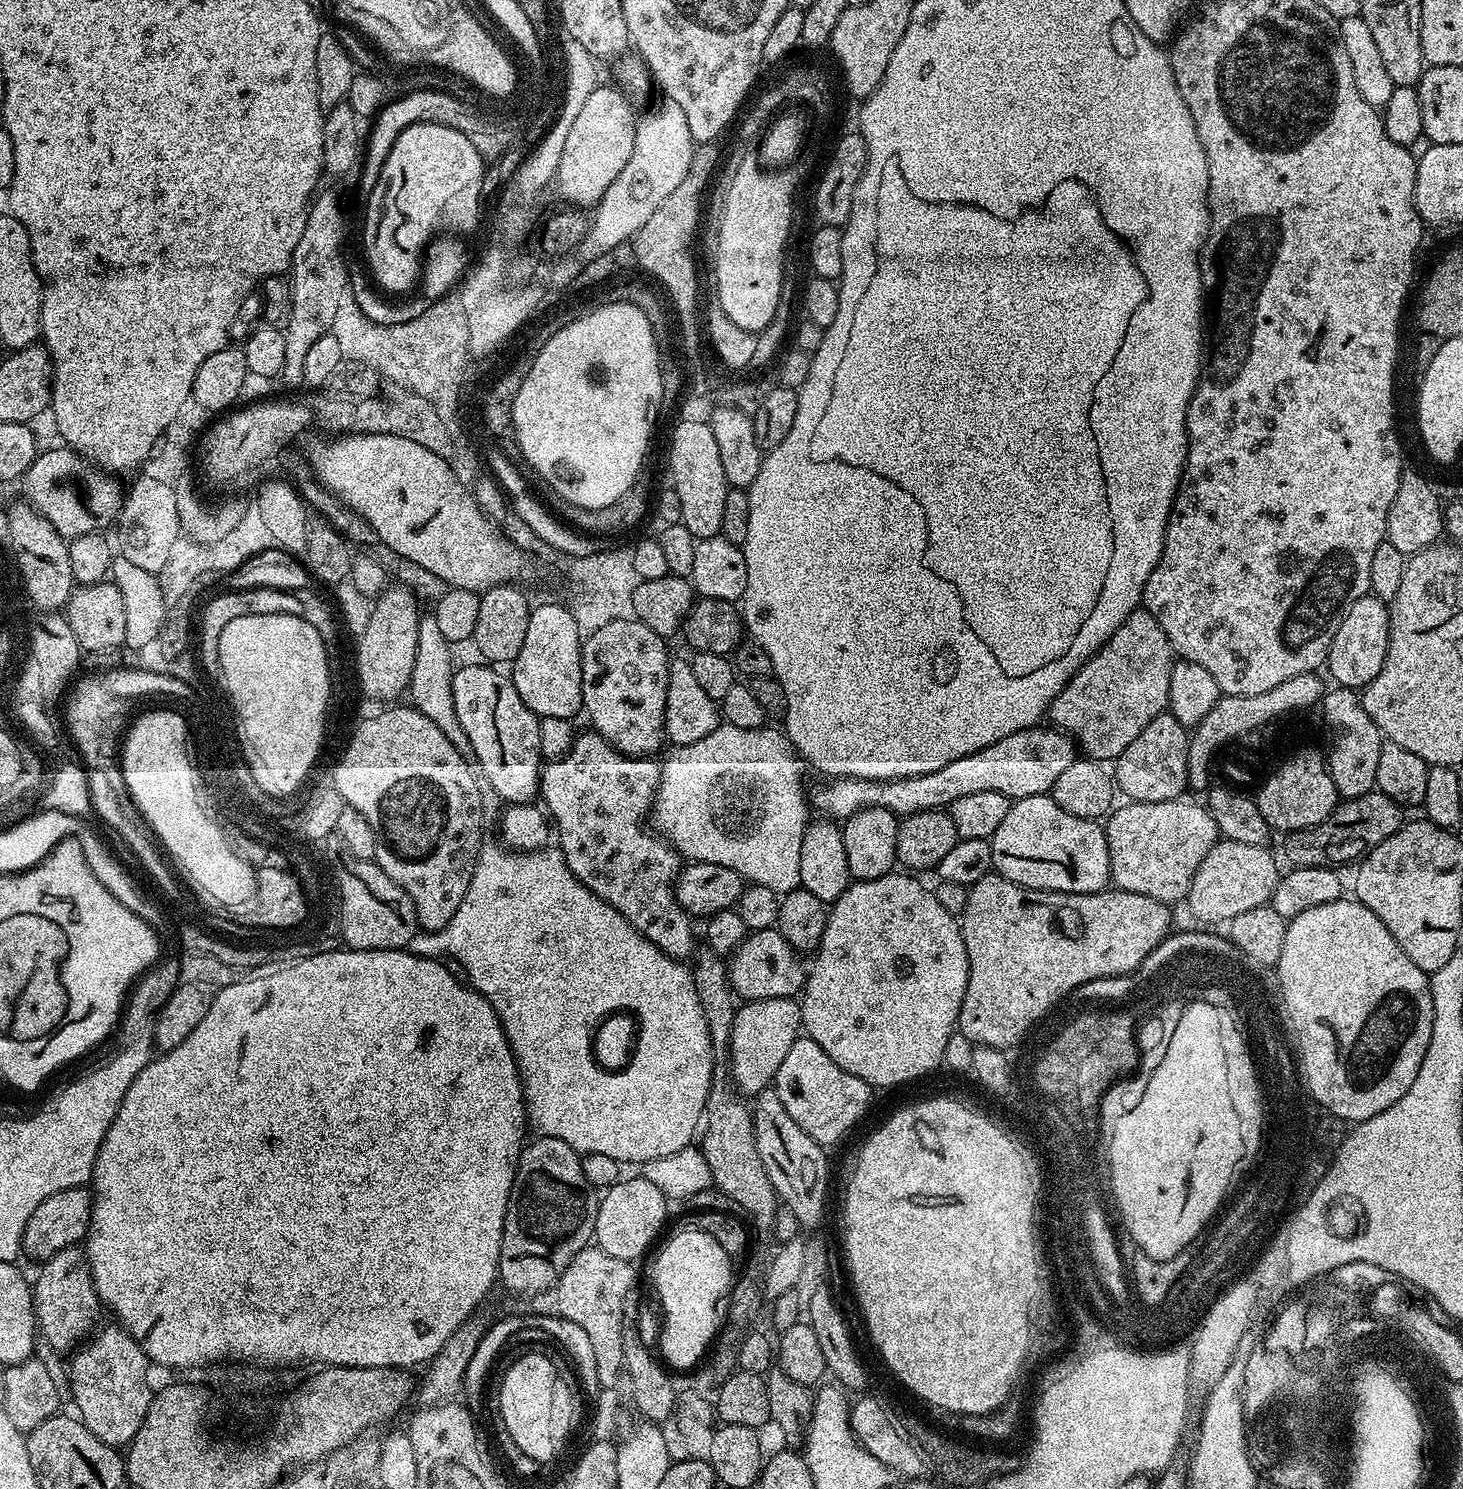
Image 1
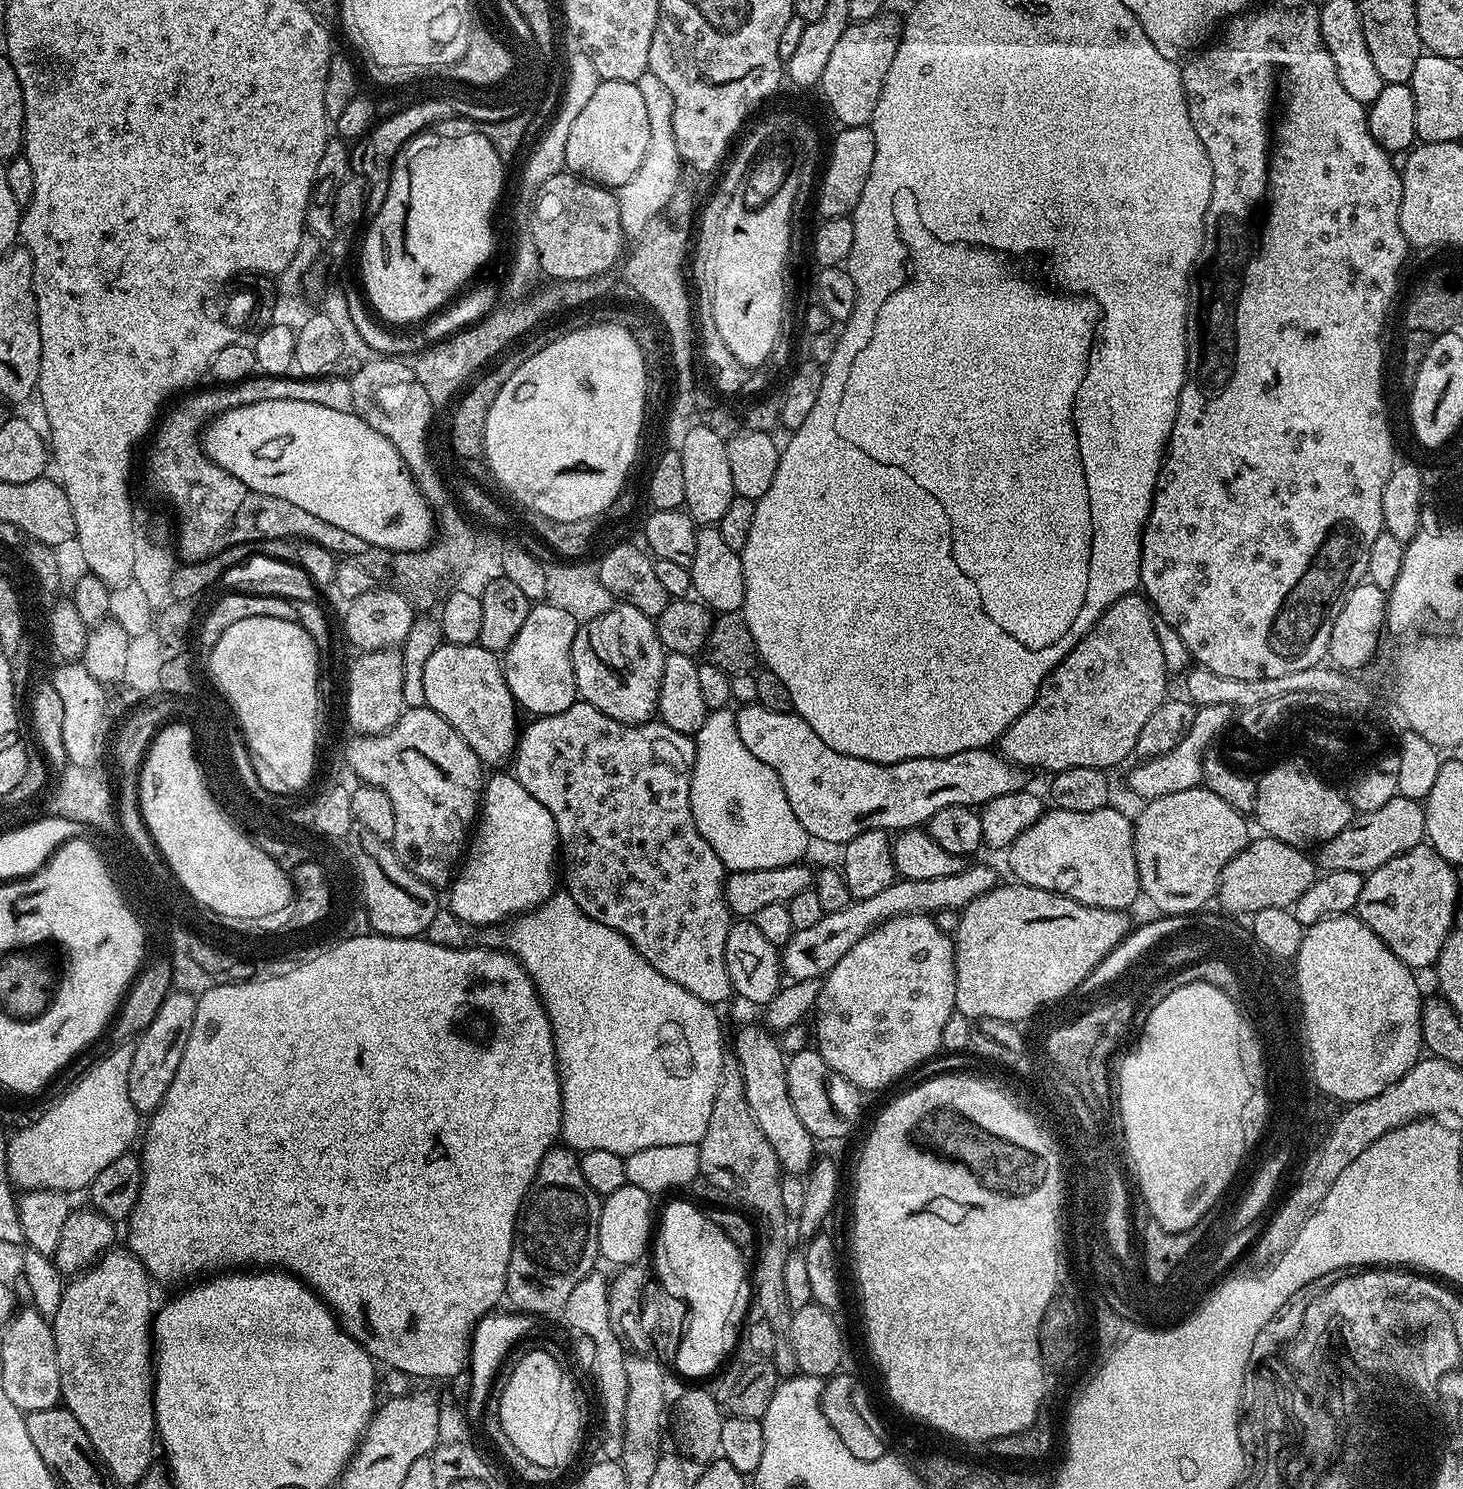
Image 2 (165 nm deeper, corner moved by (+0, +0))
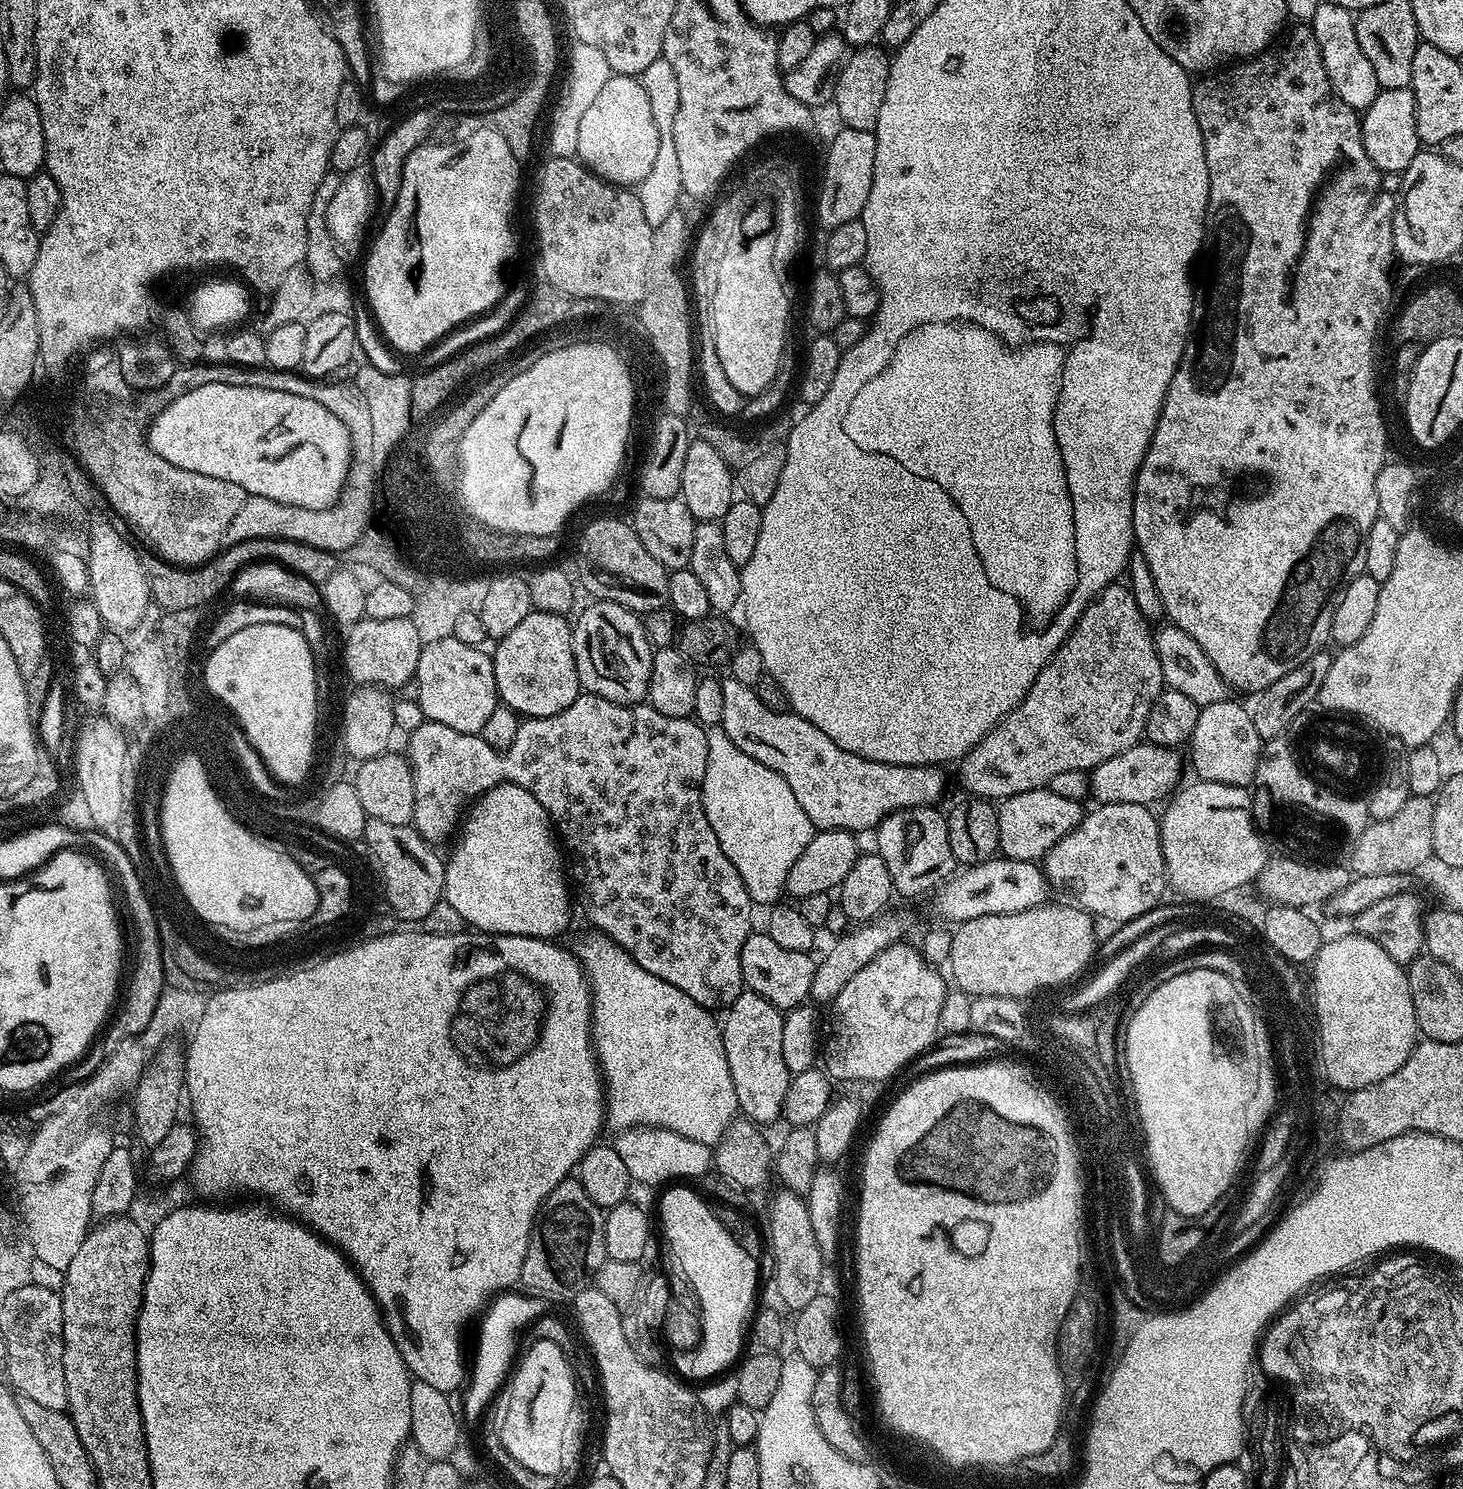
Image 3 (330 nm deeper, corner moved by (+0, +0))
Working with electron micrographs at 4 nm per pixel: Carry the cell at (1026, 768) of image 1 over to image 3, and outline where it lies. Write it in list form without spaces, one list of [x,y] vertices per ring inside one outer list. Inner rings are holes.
[[[731,678],[721,679],[720,685],[724,696],[722,727],[730,742],[786,780],[813,829],[842,828],[861,834],[867,828],[875,829],[892,812],[935,805],[944,792],[944,776],[939,767],[867,760],[842,750],[838,742],[830,742],[818,726],[795,712],[775,712],[762,706],[753,685]]]

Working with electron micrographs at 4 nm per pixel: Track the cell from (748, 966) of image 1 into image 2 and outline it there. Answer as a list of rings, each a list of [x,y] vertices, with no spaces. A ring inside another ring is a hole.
[[[984,864],[966,866],[958,874],[950,874],[950,878],[922,878],[921,880],[905,880],[898,878],[886,890],[874,894],[874,898],[853,900],[840,912],[825,912],[814,926],[798,928],[793,931],[782,956],[782,968],[789,981],[820,980],[828,972],[838,966],[850,949],[858,946],[866,934],[870,934],[879,924],[885,924],[895,916],[911,916],[913,914],[935,914],[951,908],[963,910],[967,904],[997,887],[996,872]]]

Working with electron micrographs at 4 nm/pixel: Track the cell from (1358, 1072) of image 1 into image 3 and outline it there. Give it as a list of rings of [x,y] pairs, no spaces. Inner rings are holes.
[[[1349,934],[1337,940],[1321,943],[1316,973],[1311,982],[1320,987],[1320,1021],[1324,1035],[1324,1060],[1328,1060],[1328,1072],[1336,1084],[1361,1084],[1370,1086],[1373,1080],[1390,1078],[1418,1043],[1418,1029],[1414,1002],[1410,998],[1408,973],[1378,942],[1365,936]]]

